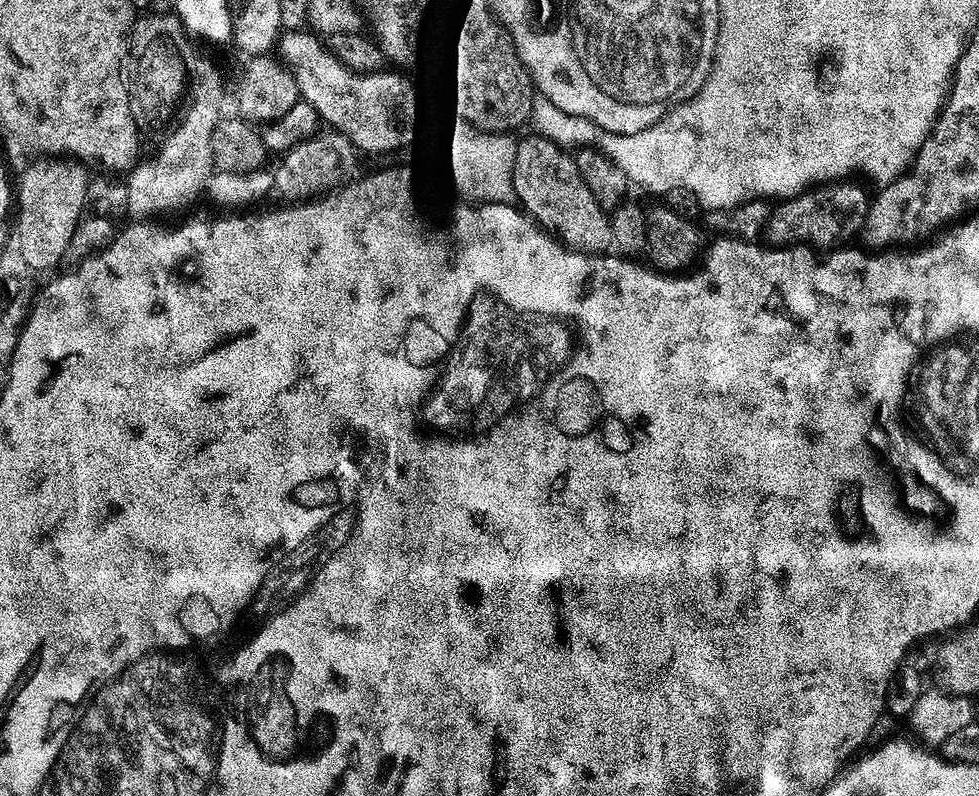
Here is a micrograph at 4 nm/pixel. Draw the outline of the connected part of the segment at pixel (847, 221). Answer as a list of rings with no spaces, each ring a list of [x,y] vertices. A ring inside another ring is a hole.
[[[839,187],[827,189],[825,196],[805,194],[775,205],[776,213],[766,220],[766,236],[772,246],[807,246],[812,250],[832,250],[849,243],[852,232],[859,233],[864,226],[864,217],[870,200],[860,192],[839,192]]]

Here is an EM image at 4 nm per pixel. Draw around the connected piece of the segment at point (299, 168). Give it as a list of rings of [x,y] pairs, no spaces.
[[[322,130],[316,135],[308,137],[305,140],[300,140],[294,147],[283,153],[279,159],[280,164],[273,169],[273,195],[278,196],[280,201],[286,204],[301,203],[309,199],[313,199],[330,189],[333,189],[340,181],[344,162],[350,154],[353,155],[354,149],[352,143],[335,130]]]

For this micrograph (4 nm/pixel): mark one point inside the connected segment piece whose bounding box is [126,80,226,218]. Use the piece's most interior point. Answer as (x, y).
(165, 185)

